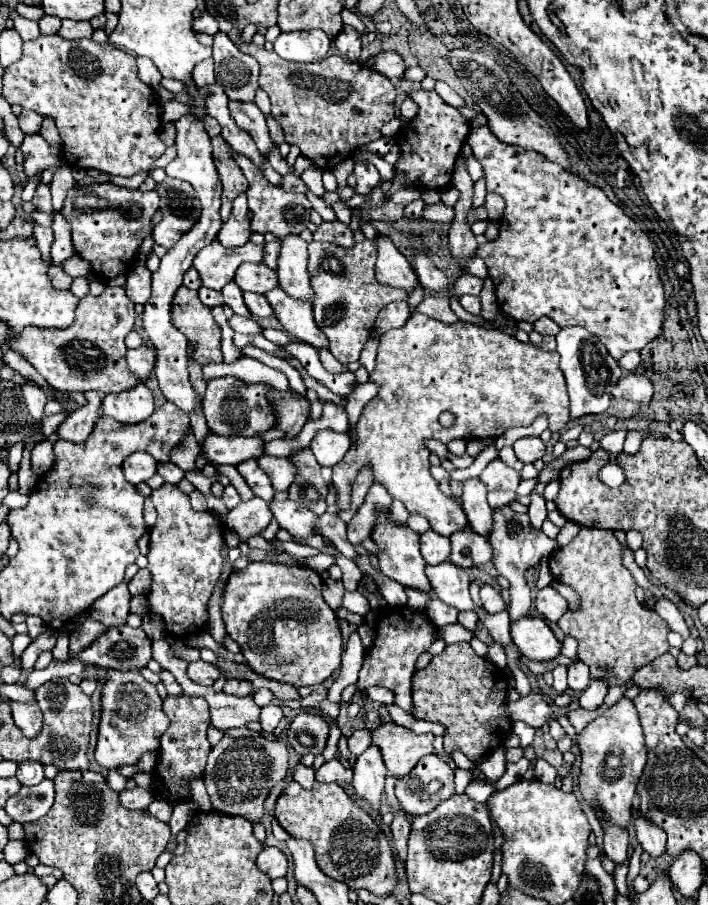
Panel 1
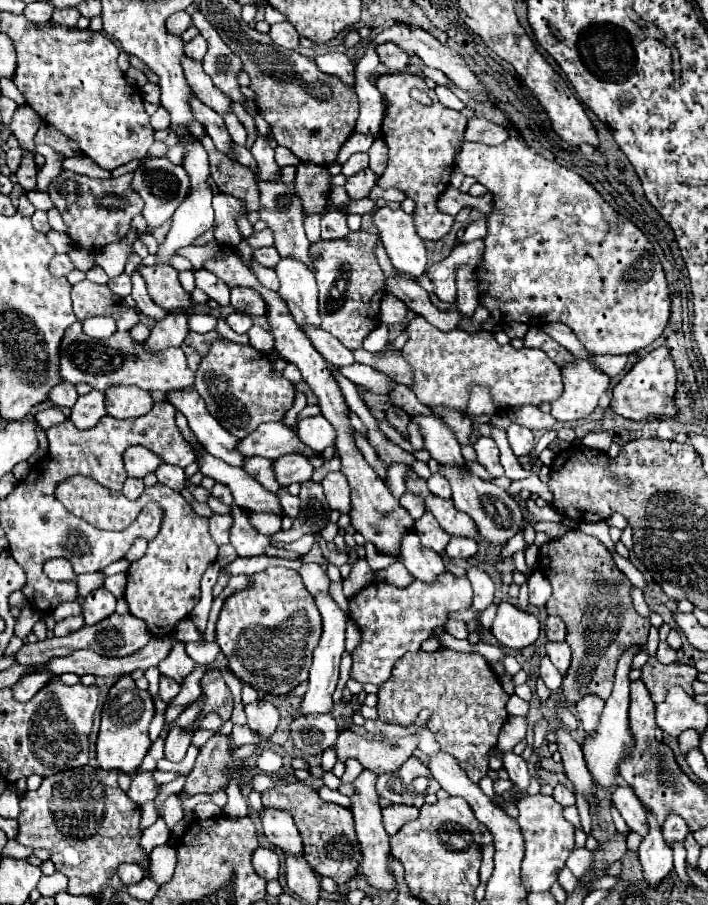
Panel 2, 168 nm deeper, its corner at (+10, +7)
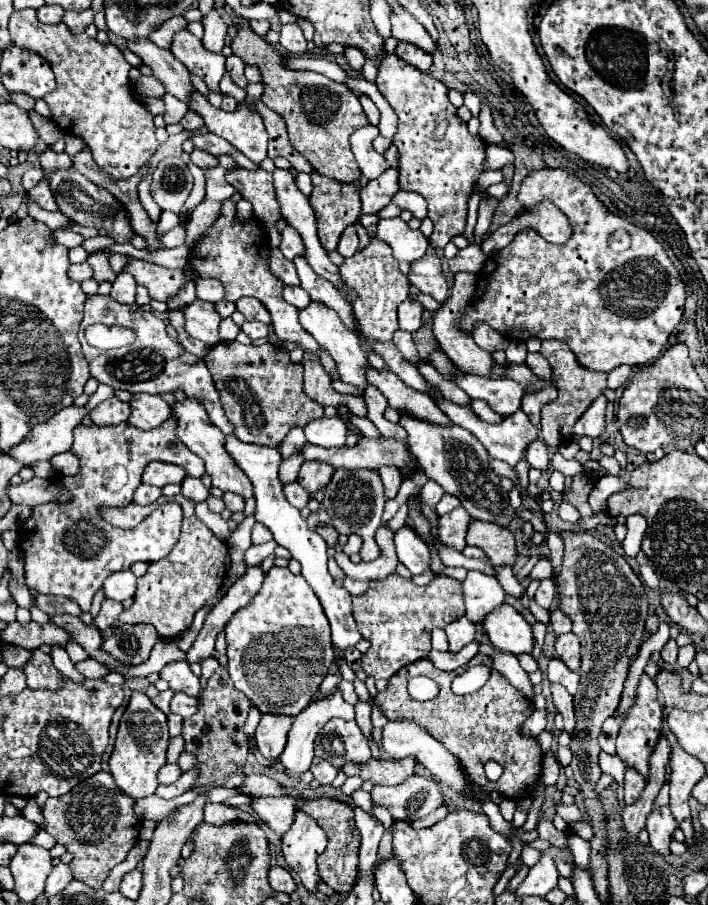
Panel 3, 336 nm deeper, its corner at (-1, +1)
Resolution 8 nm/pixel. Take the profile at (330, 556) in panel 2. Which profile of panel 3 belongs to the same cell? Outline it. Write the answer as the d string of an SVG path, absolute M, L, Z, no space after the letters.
M274 540L259 545L259 547L249 547L247 553L245 553L245 563L249 567L255 567L255 565L261 565L269 555L273 555L277 543Z

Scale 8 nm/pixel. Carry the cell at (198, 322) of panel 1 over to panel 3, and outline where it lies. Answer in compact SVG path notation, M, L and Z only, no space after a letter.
M133 257L127 259L127 265L123 267L123 271L131 273L137 285L143 285L149 291L151 299L159 299L159 301L167 301L169 297L173 297L187 281L181 269L167 269L167 267L133 259Z

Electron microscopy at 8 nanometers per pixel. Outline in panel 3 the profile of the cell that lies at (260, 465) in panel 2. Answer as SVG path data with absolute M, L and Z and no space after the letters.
M293 455L289 459L285 459L281 463L281 469L279 469L279 479L281 483L291 483L297 479L297 473L299 473L299 467L303 465L305 459L301 459L301 455Z

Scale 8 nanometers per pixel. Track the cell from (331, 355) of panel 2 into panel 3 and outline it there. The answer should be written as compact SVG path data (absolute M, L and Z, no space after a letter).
M369 369L367 371L367 381L375 387L379 387L379 391L389 399L389 405L397 411L405 411L409 415L417 415L419 419L425 419L429 423L437 423L437 425L445 425L451 427L453 423L449 421L449 417L433 403L433 399L425 393L419 393L411 387L407 387L397 375L393 375L391 371L383 369Z

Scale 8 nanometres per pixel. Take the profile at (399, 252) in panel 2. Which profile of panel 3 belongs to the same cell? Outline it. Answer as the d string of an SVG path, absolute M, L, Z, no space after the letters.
M401 217L381 219L375 237L391 247L397 261L407 263L421 259L429 247L423 233L419 229L409 229L409 225Z

